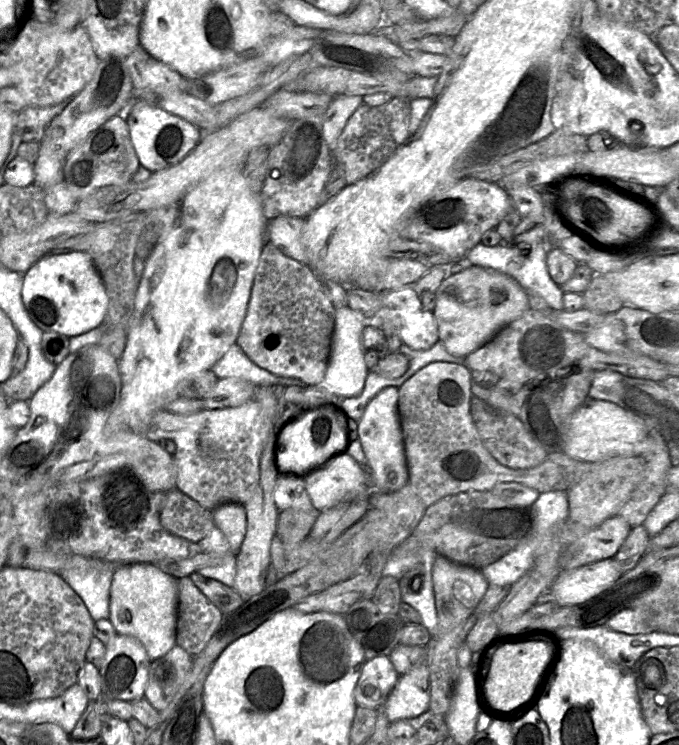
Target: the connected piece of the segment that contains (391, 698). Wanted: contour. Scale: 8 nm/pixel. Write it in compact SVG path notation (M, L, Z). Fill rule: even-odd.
M423 661L399 677L384 702L384 710L387 719L392 723L423 714L429 710L429 704L429 668L427 661Z

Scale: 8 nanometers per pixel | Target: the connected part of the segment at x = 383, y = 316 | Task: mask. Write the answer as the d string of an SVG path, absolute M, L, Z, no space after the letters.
M401 287L378 294L381 306L373 322L391 322L402 343L415 350L427 350L439 341L434 314L423 307L413 288Z

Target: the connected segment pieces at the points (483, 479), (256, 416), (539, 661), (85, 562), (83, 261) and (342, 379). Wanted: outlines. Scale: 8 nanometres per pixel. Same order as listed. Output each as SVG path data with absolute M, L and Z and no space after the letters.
M436 362L417 371L398 388L398 413L408 467L408 484L426 507L444 497L468 491L491 490L495 485L505 482L521 483L540 493L567 491L591 468L591 462L572 459L563 452L548 454L543 463L532 468L512 469L501 465L483 445L472 420L472 381L471 371L464 363Z
M252 399L237 407L206 408L192 415L180 415L161 409L153 415L144 437L153 441L168 438L175 442L173 457L177 467L176 487L204 508L214 510L224 503L244 505L251 499L260 480L261 454L274 430L274 417L269 418L261 405Z
M544 642L507 644L493 655L485 682L490 704L500 710L511 710L524 704L532 695L539 675L552 655L552 646Z
M77 555L72 567L59 572L62 579L81 597L94 621L110 615L110 587L118 565L121 564Z
M84 251L49 253L23 274L22 300L31 320L43 331L72 337L106 320L108 297L91 257Z
M348 305L335 307L335 325L331 342L331 353L323 381L319 384L330 393L340 397L356 397L364 387L368 373L364 361L365 350L362 347L362 331L368 320Z

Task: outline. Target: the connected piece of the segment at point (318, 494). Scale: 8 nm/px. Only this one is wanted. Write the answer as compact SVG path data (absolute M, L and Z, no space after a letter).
M343 455L303 475L306 490L316 510L322 512L349 503L369 490L364 473L350 455Z

